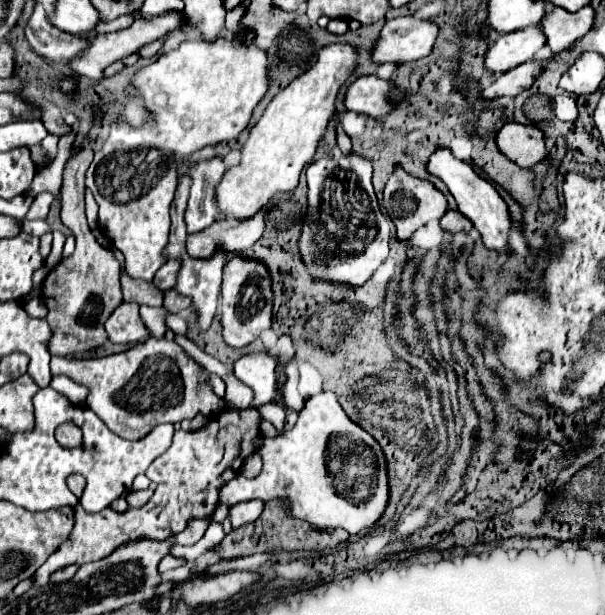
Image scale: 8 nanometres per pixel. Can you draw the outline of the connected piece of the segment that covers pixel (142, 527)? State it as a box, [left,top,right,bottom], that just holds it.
[35,409,261,585]

